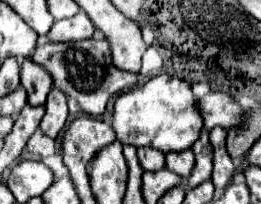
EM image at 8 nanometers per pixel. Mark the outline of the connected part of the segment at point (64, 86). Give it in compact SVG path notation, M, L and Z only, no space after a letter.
M90 38L90 40L82 40L74 44L48 42L46 46L38 46L34 50L32 60L36 64L42 64L50 72L54 86L66 92L66 96L76 98L78 104L84 108L84 112L88 112L90 116L100 116L106 110L106 102L114 94L138 84L138 74L120 70L112 64L112 52L106 40Z

